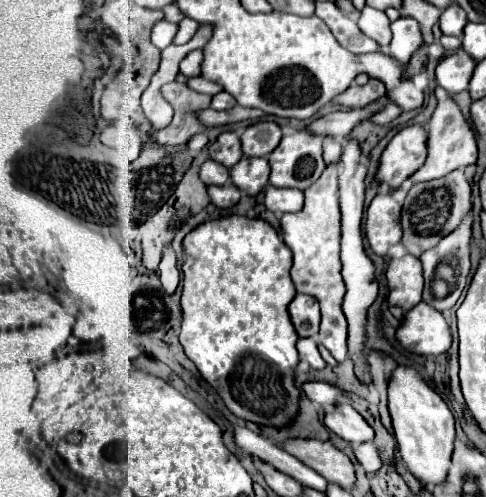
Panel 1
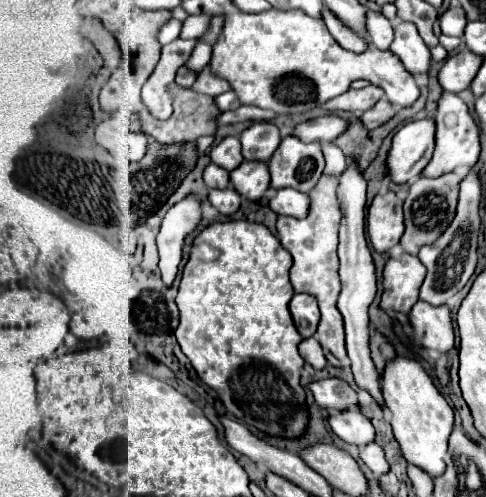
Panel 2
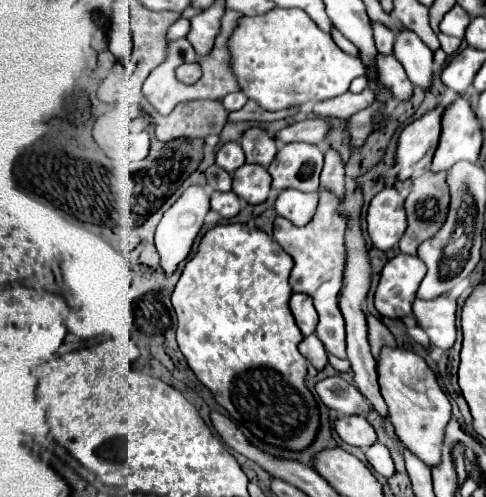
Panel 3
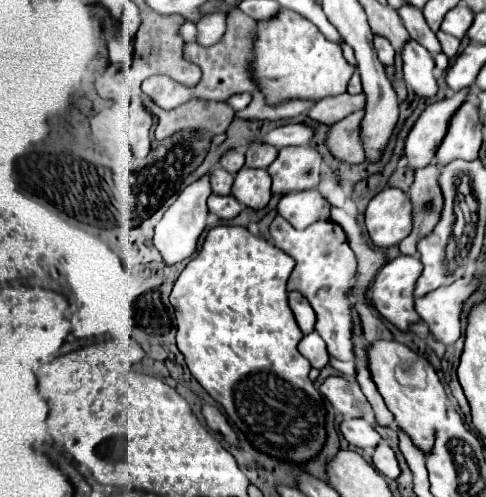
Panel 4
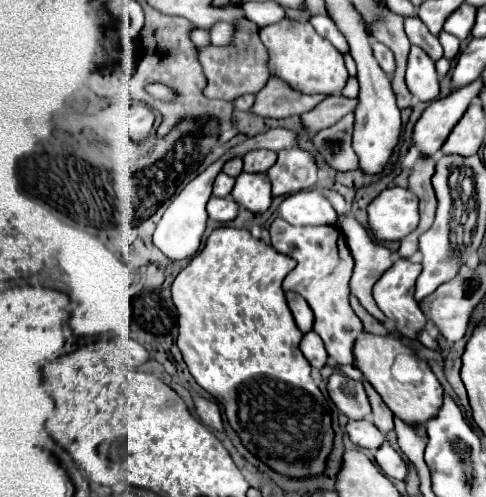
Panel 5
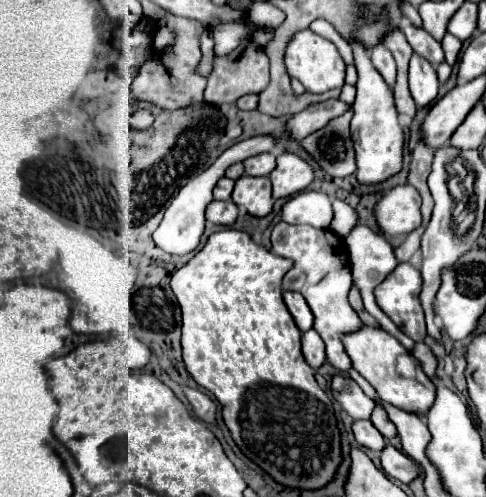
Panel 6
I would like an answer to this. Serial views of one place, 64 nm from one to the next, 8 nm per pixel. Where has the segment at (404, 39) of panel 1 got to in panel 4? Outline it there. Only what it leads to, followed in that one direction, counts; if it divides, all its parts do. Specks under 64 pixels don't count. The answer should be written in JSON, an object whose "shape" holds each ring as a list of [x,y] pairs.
{"shape":[[[410,40],[404,46],[402,60],[404,60],[404,80],[412,88],[412,92],[418,98],[434,98],[438,92],[438,84],[434,78],[432,54],[424,46]]]}

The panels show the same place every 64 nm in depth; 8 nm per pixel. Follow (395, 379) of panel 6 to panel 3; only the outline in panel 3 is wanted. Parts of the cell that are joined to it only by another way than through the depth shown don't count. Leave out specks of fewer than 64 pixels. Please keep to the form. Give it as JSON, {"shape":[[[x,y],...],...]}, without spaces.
{"shape":[[[384,346],[380,350],[380,358],[376,360],[376,372],[380,392],[390,410],[390,422],[396,434],[400,436],[402,444],[408,450],[412,450],[420,460],[424,460],[428,466],[436,464],[436,460],[440,460],[440,444],[444,438],[444,428],[452,416],[450,402],[442,392],[436,374],[430,370],[424,358],[398,346],[396,348]]]}

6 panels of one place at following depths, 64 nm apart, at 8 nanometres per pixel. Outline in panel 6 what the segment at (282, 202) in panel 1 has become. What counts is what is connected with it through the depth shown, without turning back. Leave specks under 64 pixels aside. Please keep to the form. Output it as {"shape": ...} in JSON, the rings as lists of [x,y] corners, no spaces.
{"shape":[[[302,192],[292,196],[282,208],[282,220],[288,224],[310,224],[328,228],[332,222],[332,200],[324,192]]]}

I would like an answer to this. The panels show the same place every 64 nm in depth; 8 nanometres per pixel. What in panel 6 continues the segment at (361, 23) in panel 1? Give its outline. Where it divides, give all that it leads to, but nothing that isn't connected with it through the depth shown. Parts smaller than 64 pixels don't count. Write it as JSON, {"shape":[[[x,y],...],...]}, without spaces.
{"shape":[[[382,44],[372,48],[370,50],[370,58],[372,58],[372,64],[374,68],[382,74],[384,82],[392,88],[394,86],[394,80],[396,80],[396,62],[392,58],[392,54],[388,52],[388,48],[384,48]]]}

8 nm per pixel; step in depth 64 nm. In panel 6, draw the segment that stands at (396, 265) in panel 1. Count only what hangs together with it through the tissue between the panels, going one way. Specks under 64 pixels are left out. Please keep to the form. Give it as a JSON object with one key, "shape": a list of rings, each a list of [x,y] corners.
{"shape":[[[398,264],[392,276],[376,288],[376,302],[382,312],[414,342],[424,342],[426,322],[420,304],[422,276],[412,264]]]}

